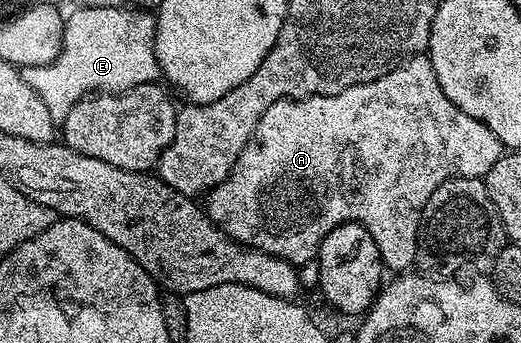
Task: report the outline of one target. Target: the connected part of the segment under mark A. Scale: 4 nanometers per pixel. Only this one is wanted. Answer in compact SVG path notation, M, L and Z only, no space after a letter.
M418 54L401 61L387 74L366 84L351 86L334 96L303 96L277 100L271 106L267 106L265 113L257 119L253 136L234 162L228 178L209 189L207 215L231 239L238 240L247 248L258 248L260 252L290 260L294 266L302 266L301 264L307 263L308 260L310 263L321 249L323 238L327 238L327 234L331 234L335 226L362 224L371 234L371 238L375 238L375 246L379 246L382 265L386 269L394 268L394 273L401 274L417 264L417 239L421 229L421 215L431 194L435 194L435 190L439 190L439 186L443 186L443 182L447 182L453 176L485 177L487 170L491 170L491 166L499 162L502 154L503 146L499 138L495 138L495 134L491 134L491 130L487 130L483 122L471 118L471 114L463 114L463 110L459 110L459 106L455 106L455 102L451 102L451 98L443 94L443 86L439 86L439 78L435 78L435 70L431 66L428 55Z

